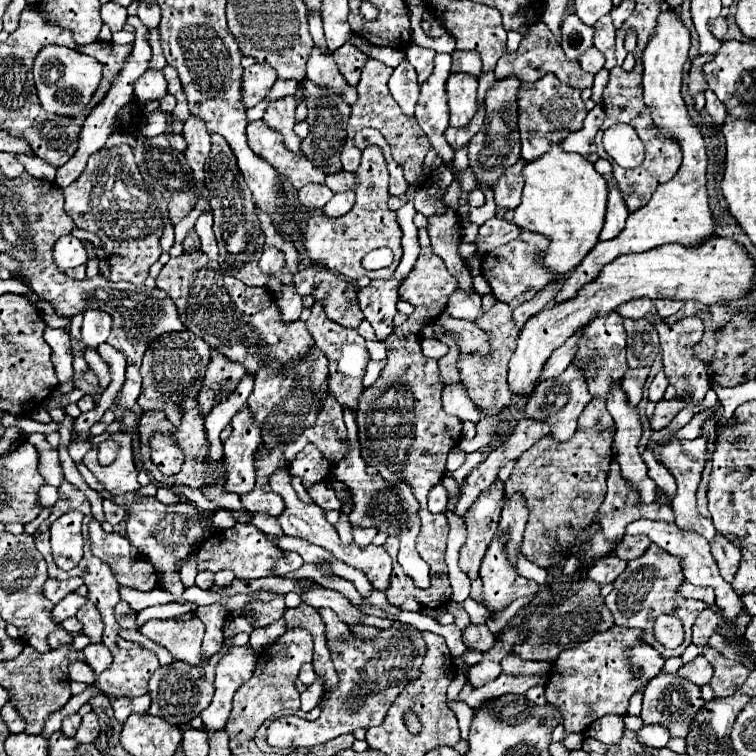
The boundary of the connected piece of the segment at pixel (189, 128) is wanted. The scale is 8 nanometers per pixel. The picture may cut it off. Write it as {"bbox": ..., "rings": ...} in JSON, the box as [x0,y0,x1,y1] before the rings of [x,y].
{"bbox":[182,116,210,190],"rings":[[[190,116],[184,122],[182,136],[188,142],[186,160],[188,160],[188,166],[192,168],[194,182],[196,182],[196,186],[200,190],[200,186],[204,184],[204,162],[206,162],[206,158],[210,154],[210,134],[208,134],[202,118]]]}

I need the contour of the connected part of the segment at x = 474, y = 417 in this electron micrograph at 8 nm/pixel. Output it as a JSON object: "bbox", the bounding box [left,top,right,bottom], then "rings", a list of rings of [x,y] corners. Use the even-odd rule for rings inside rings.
{"bbox":[442,384,480,424],"rings":[[[446,384],[442,390],[442,404],[444,410],[452,416],[460,416],[462,420],[470,420],[474,424],[480,422],[480,412],[476,410],[474,402],[466,398],[466,390],[460,384]]]}

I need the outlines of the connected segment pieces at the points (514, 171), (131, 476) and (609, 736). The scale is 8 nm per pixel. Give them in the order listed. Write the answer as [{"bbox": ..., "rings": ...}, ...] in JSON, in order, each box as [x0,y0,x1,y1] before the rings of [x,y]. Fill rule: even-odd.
[{"bbox":[492,158,526,210],"rings":[[[520,158],[514,166],[504,170],[504,174],[498,178],[496,186],[492,188],[498,210],[516,208],[520,204],[520,196],[522,196],[522,188],[524,188],[524,176],[522,176],[524,164],[526,162]]]},{"bbox":[82,432,140,494],"rings":[[[114,432],[110,436],[108,434],[94,436],[92,450],[84,456],[82,462],[112,494],[138,492],[138,488],[140,488],[138,478],[136,478],[138,472],[136,472],[134,460],[132,460],[132,434],[128,434],[128,432]],[[108,438],[114,438],[120,444],[120,452],[112,466],[100,466],[98,464],[98,444]]]},{"bbox":[588,716,624,744],"rings":[[[604,716],[598,718],[596,722],[592,722],[592,726],[588,728],[588,736],[604,742],[604,744],[620,744],[622,736],[624,736],[624,716]]]}]

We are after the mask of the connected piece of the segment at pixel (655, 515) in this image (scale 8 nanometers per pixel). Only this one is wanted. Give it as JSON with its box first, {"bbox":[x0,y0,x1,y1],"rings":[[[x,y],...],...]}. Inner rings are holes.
{"bbox":[598,460,674,540],"rings":[[[612,460],[608,470],[608,494],[598,514],[602,532],[608,540],[622,538],[624,526],[640,518],[674,522],[674,514],[668,504],[642,504],[634,486],[628,486],[628,482],[624,482],[620,474],[620,464]]]}

